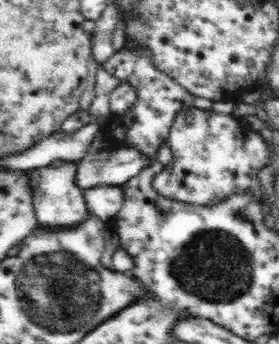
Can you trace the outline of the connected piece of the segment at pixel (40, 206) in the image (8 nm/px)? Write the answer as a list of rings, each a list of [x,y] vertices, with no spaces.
[[[62,162],[60,165],[50,165],[38,168],[40,180],[33,192],[33,208],[36,220],[42,228],[59,231],[62,228],[74,228],[81,225],[89,215],[83,198],[84,190],[80,189],[75,182],[76,163]]]

